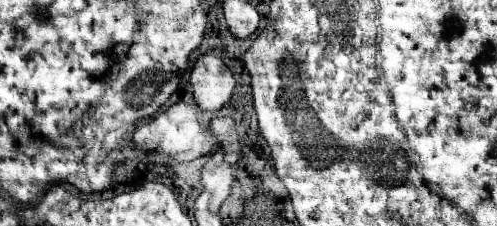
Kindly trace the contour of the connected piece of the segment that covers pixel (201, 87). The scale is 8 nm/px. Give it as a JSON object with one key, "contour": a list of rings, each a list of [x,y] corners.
{"contour":[[[202,55],[192,67],[190,89],[202,111],[218,111],[232,97],[236,79],[228,65],[216,55]]]}

